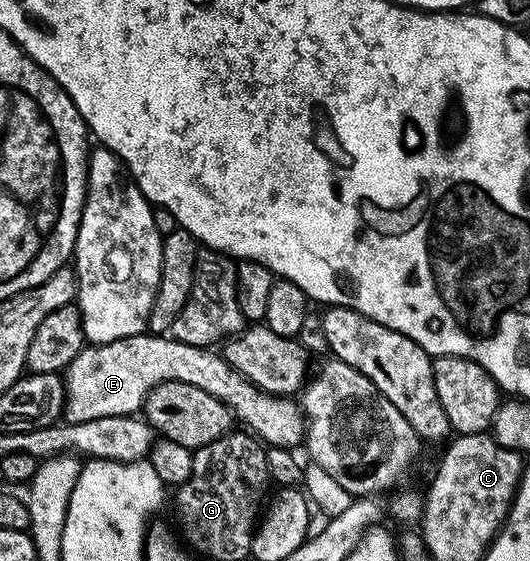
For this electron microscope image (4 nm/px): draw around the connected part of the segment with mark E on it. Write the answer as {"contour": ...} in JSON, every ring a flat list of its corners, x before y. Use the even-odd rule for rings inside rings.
{"contour":[[167,334,130,336,108,344,84,346,77,354,77,358,73,358,71,365,65,369,67,397,63,403,62,419,68,424,76,424,77,422,93,422,93,418,129,416,138,413,143,407,149,390,153,390,153,386,161,382,189,382,189,386,197,386,200,390,205,390,205,394,213,394,213,398,217,398,231,409,236,421,244,420,248,424,246,427,264,445,291,450,295,448,294,444,304,443,307,435,307,421,302,407,294,399,261,392,257,386,253,386,253,382,237,374,237,370,233,370,218,351,189,346,180,340,171,339]]}

